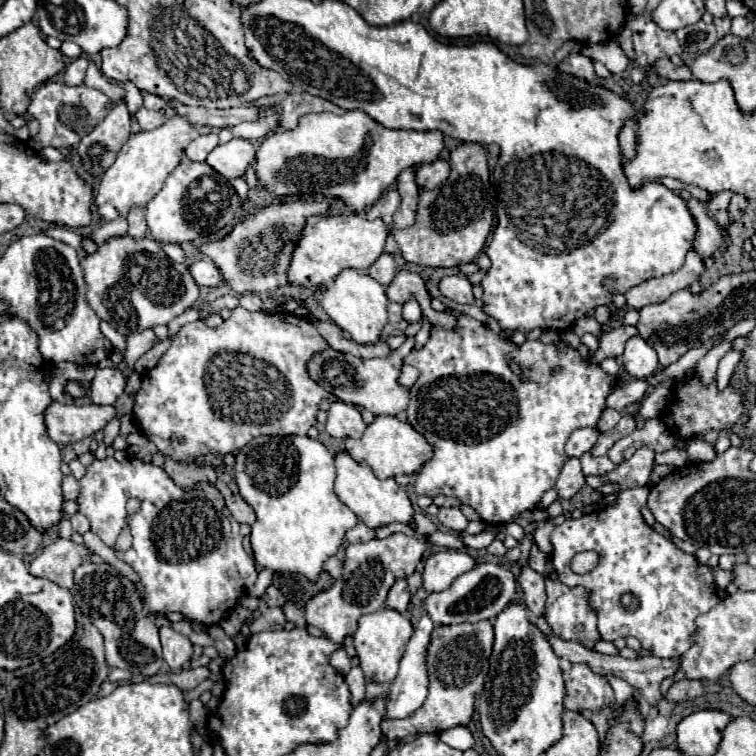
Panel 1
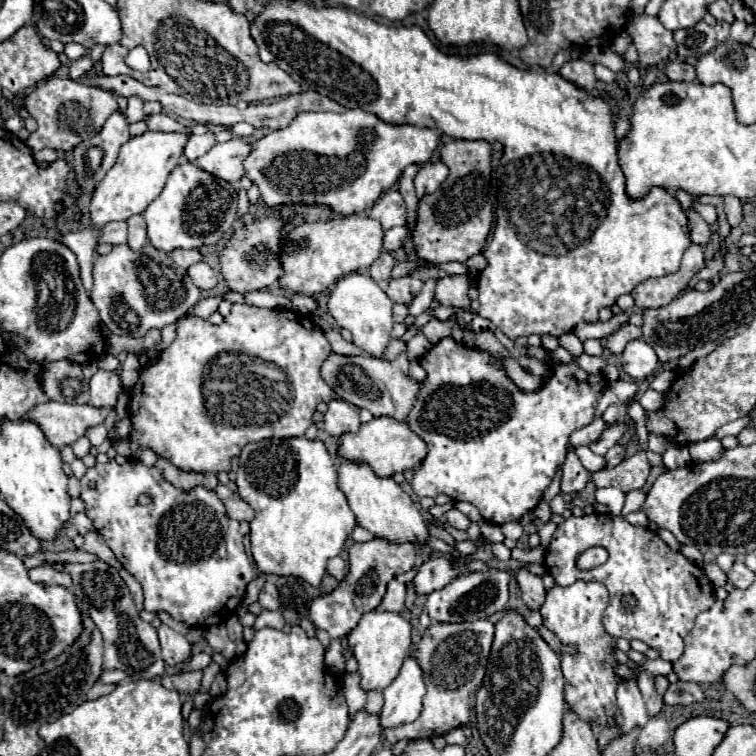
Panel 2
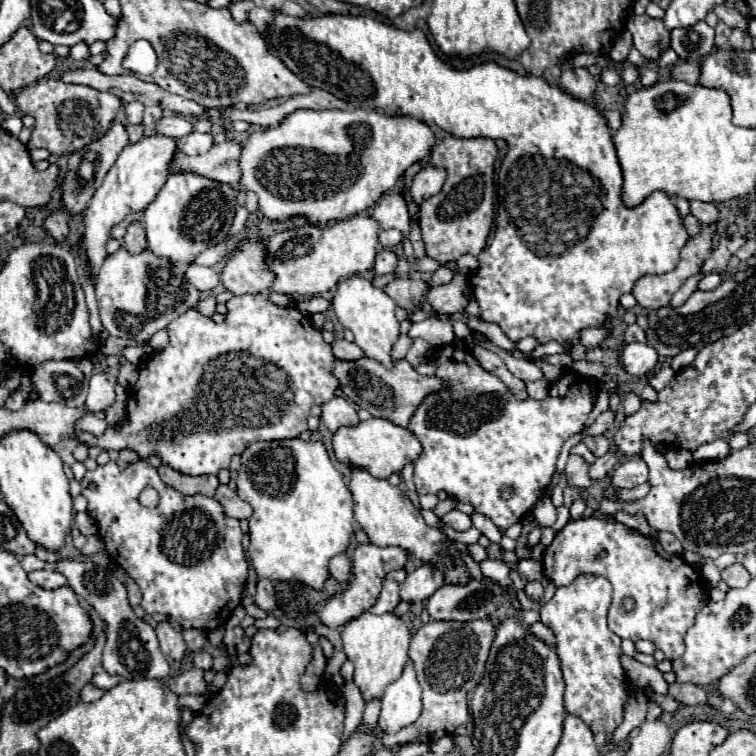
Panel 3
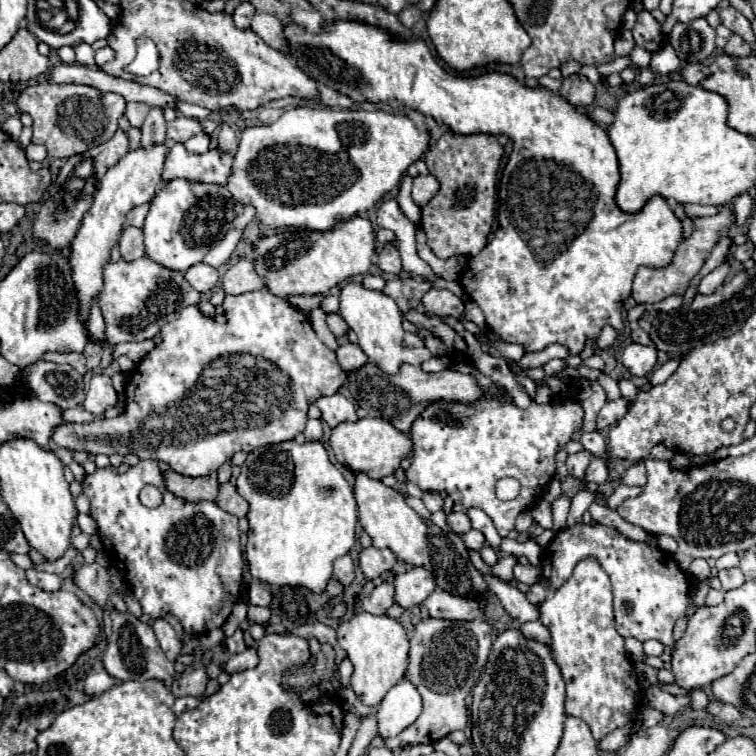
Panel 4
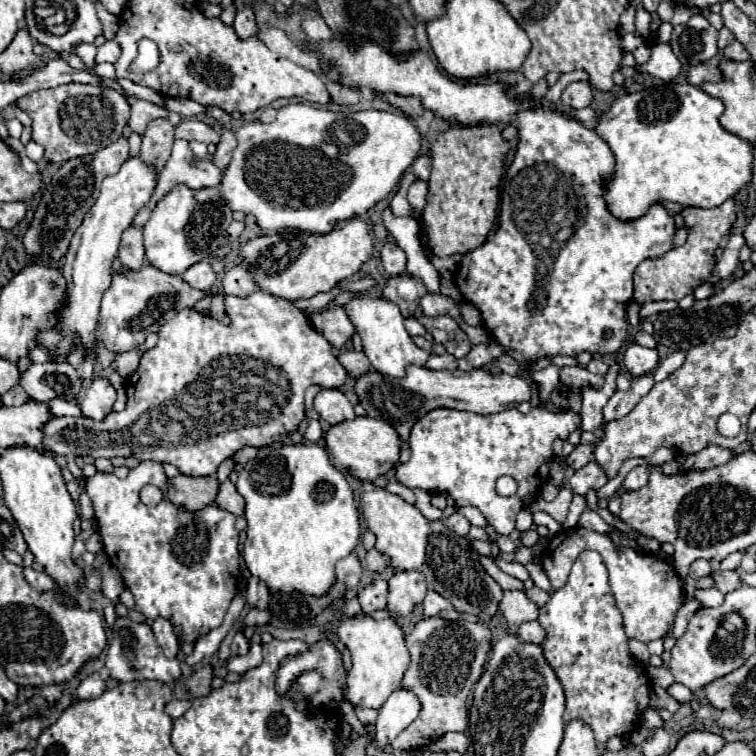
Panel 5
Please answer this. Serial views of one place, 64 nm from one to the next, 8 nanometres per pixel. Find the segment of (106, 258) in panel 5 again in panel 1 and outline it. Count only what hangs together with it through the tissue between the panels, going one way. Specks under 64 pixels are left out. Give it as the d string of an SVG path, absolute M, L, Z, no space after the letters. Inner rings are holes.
M172 116L166 124L150 132L132 134L118 152L116 162L102 176L100 186L96 190L92 210L98 216L98 220L108 222L116 218L126 218L130 208L146 208L146 204L162 190L168 174L178 166L178 162L182 160L182 152L196 136L196 128L182 116Z

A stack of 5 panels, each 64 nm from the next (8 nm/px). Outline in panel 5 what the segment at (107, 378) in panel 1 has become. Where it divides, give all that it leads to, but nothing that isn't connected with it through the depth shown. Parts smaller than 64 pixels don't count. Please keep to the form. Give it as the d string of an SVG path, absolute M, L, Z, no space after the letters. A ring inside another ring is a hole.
M106 378L92 380L90 388L86 390L86 396L80 404L80 410L84 416L94 420L104 420L112 412L112 404L116 400L116 390Z

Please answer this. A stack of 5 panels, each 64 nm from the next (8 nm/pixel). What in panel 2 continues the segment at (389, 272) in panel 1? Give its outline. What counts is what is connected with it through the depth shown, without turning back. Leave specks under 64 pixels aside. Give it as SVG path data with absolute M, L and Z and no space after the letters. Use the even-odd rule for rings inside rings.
M382 252L378 256L378 260L370 266L370 276L378 282L378 284L386 284L390 280L390 272L394 268L394 258L390 252Z

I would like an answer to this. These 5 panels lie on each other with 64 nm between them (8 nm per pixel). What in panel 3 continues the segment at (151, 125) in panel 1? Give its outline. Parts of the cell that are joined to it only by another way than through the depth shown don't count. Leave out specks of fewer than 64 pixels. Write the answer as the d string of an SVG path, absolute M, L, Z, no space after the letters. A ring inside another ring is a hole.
M170 116L170 118L162 118L158 124L158 132L164 136L170 136L174 140L180 140L184 136L188 136L190 132L194 132L194 124L190 122L190 118L184 116Z

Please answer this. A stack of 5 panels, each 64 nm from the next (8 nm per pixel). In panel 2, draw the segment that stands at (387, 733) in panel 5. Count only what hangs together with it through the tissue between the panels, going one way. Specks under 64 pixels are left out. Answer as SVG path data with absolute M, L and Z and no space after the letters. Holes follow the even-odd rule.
M412 654L402 664L398 678L382 692L384 706L380 712L382 728L396 728L400 724L414 722L422 712L424 682L422 672Z

